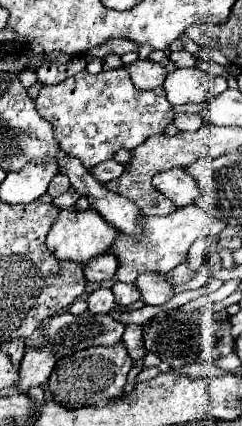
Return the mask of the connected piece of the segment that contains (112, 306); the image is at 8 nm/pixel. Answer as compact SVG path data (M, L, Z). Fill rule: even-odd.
M100 287L100 289L96 289L96 291L90 293L90 297L88 297L88 309L94 315L108 315L110 311L118 309L118 303L116 303L114 293L110 289Z

